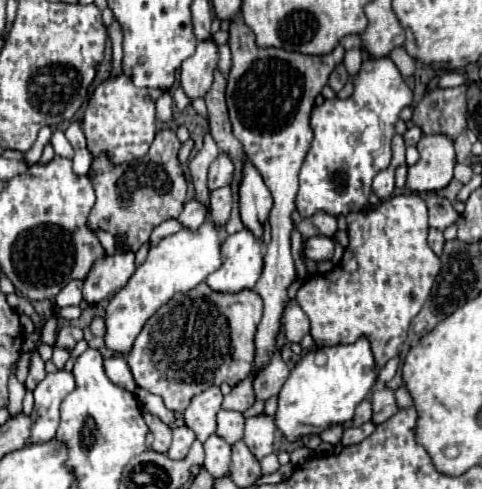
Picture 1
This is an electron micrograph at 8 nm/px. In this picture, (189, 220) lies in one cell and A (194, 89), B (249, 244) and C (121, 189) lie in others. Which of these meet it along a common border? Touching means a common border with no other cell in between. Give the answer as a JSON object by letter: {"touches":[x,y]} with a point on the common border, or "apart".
{"A":"apart","B":"apart","C":{"touches":[181,210]}}

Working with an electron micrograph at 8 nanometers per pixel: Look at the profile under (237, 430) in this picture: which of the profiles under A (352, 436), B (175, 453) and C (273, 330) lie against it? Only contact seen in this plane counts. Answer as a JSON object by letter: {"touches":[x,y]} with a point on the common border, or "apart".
{"A":"apart","B":"apart","C":{"touches":[231,410]}}

